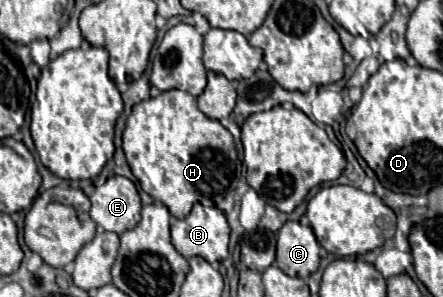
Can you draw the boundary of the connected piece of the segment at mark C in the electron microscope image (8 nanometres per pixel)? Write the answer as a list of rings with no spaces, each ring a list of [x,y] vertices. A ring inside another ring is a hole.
[[[286,222],[278,230],[276,264],[288,276],[306,278],[320,266],[320,244],[314,230],[300,222]]]

